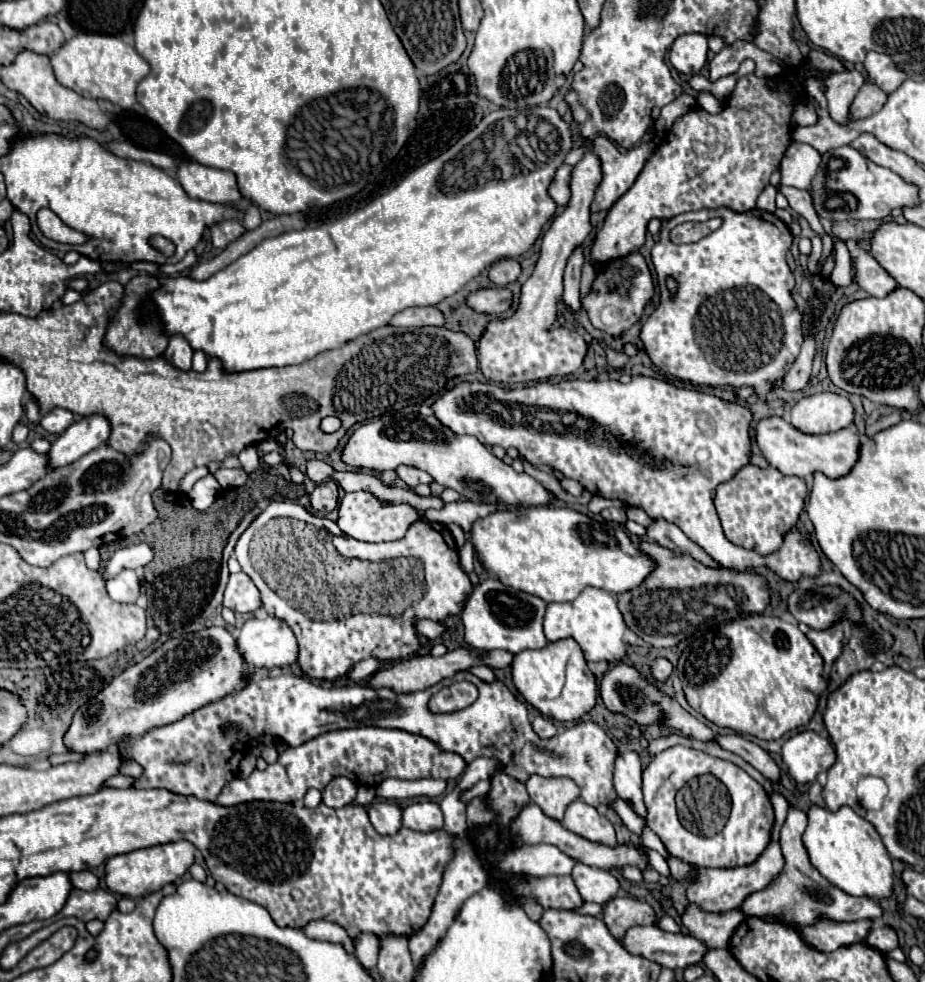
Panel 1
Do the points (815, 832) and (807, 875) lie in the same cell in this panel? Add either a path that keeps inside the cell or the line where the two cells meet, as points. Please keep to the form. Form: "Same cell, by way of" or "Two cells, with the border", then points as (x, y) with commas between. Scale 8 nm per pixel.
Two cells, with the border (806, 813), (807, 827), (806, 830), (803, 830), (802, 841), (808, 852), (810, 863), (832, 885), (836, 885), (838, 889), (844, 891)

